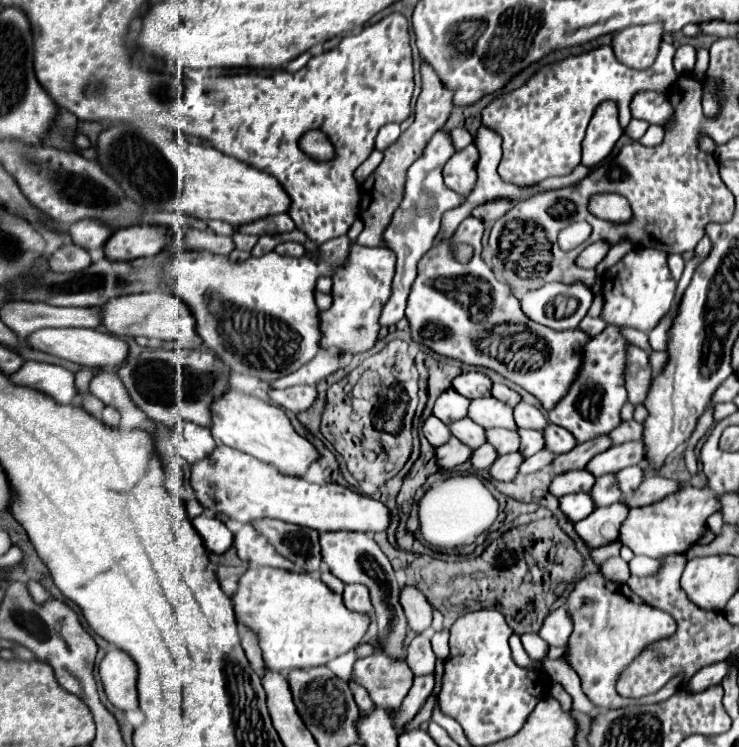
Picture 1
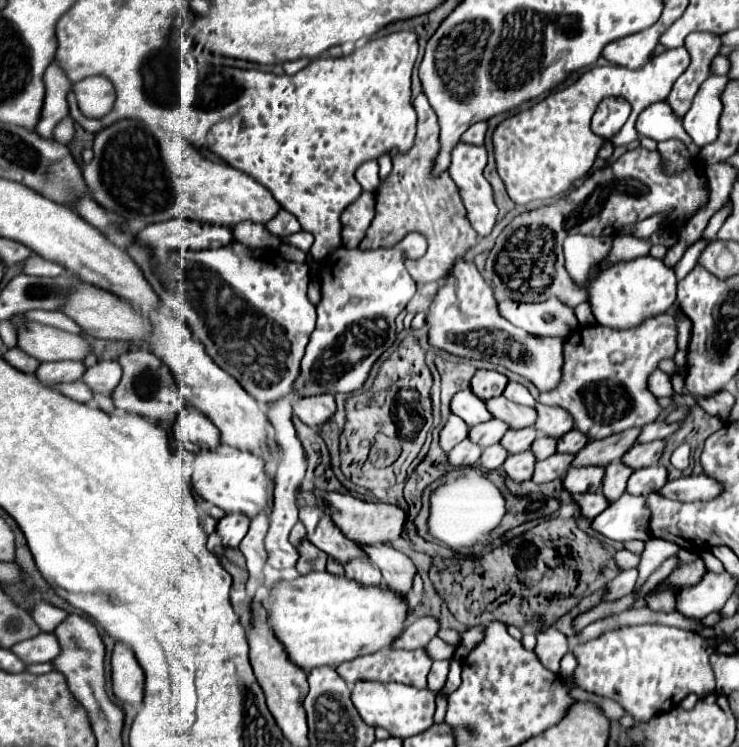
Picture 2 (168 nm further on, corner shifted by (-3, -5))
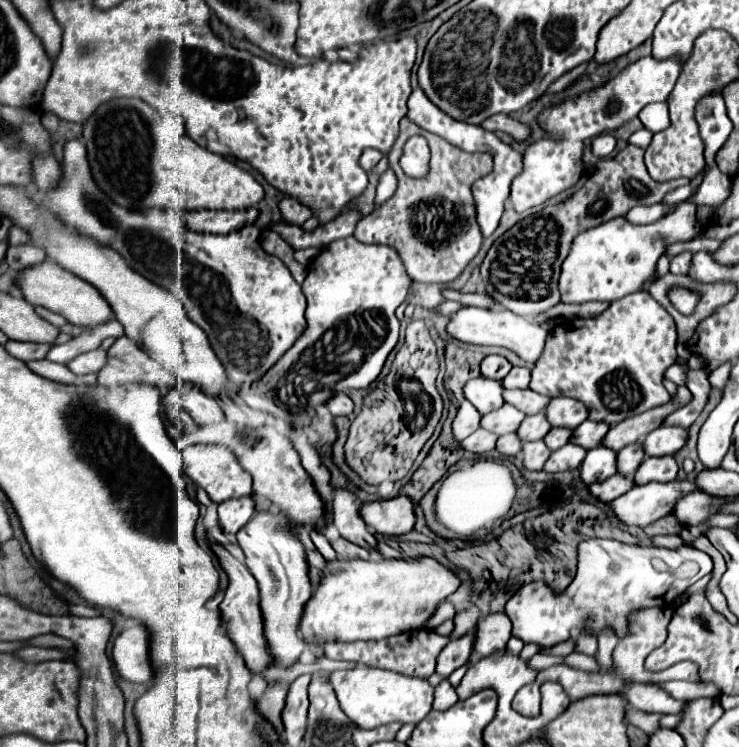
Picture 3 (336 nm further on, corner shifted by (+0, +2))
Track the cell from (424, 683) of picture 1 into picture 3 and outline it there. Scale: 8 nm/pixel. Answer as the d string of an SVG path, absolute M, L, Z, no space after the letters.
M462 636L462 638L456 638L456 640L450 640L448 646L440 652L438 660L436 660L436 672L442 676L442 678L448 678L456 668L460 668L462 664L466 664L470 660L470 654L472 654L472 636Z

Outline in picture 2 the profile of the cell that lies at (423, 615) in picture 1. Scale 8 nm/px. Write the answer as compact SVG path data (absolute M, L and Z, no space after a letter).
M357 543L357 545L381 569L383 583L389 589L395 589L397 593L403 593L405 597L409 597L413 575L417 573L413 561L407 555L395 551L393 547L387 547L387 545L379 545L379 547L363 545L363 543Z

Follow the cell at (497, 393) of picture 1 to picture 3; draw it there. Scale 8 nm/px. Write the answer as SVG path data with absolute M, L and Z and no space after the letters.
M512 368L502 380L504 388L528 388L530 370L528 368Z

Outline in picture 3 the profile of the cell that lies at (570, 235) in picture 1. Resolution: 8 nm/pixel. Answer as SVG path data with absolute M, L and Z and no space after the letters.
M686 200L676 206L674 212L662 216L654 224L634 226L624 218L608 220L596 228L578 234L572 240L572 248L568 258L562 264L560 274L560 294L562 302L582 304L582 302L616 302L628 294L646 290L654 282L656 262L664 254L668 244L692 240L698 232L698 224L694 220L696 206Z

